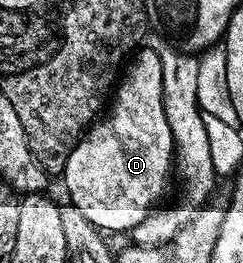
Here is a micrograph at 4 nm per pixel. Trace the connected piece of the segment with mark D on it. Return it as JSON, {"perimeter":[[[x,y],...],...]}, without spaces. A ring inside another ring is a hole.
{"perimeter":[[[141,48],[128,66],[112,95],[109,118],[94,121],[82,134],[63,175],[68,201],[102,232],[136,228],[160,203],[169,186],[169,173],[175,170],[173,137],[167,128],[167,112],[163,112],[159,56],[152,48]]]}

